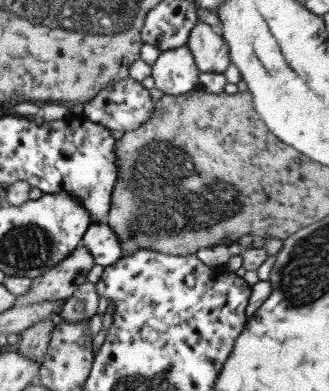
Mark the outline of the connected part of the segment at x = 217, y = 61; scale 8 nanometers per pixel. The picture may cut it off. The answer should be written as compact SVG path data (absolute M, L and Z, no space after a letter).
M197 20L189 32L186 46L201 73L220 73L230 64L227 44L210 25Z

